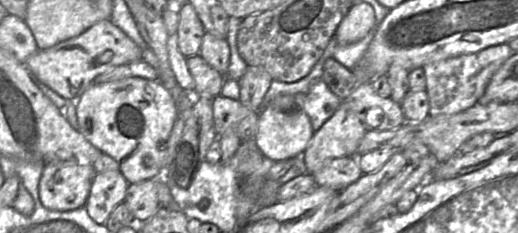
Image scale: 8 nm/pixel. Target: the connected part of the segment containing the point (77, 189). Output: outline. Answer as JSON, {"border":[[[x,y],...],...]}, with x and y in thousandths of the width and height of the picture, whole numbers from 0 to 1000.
{"border":[[[147,687],[87,704],[73,794],[81,880],[102,906],[133,906],[162,888],[185,747],[178,708],[153,708]]]}

